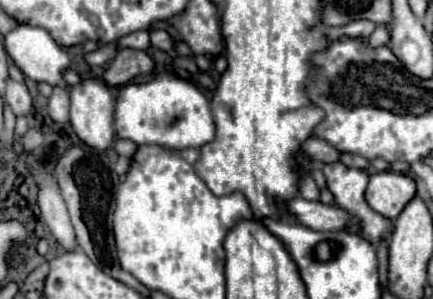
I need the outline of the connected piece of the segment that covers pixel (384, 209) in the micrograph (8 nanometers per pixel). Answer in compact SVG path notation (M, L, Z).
M376 172L366 188L368 206L380 216L394 220L416 194L416 182L400 172Z

